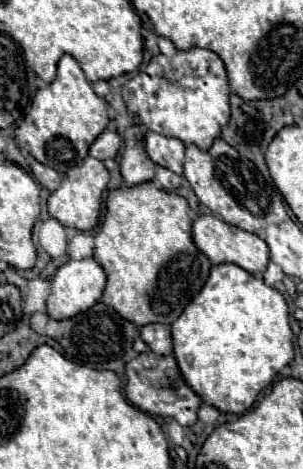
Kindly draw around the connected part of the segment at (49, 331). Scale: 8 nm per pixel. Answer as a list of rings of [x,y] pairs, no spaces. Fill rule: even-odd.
[[[97,303],[89,311],[79,313],[73,319],[63,319],[63,321],[49,319],[47,313],[33,313],[31,329],[39,335],[55,339],[73,363],[87,365],[87,367],[95,367],[107,361],[127,361],[133,355],[131,345],[139,333],[139,329],[133,323],[129,323],[127,319],[123,319],[121,315],[117,315],[111,307],[103,303]]]

